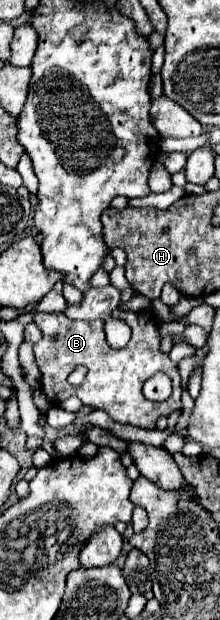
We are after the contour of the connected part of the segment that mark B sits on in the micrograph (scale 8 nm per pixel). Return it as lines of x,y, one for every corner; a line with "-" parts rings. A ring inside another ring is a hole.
115,308
111,316
127,322
133,332
129,344
121,350
115,350
107,344
103,332
103,320
95,320
95,322
71,320
65,314
45,314
45,312
37,312
33,316
33,322
43,332
43,338
33,346
35,360
43,378
41,390
47,394
51,404
59,404
69,396
77,396
83,404
105,410
111,416
111,420
119,424
131,424
131,426
151,430
155,428
157,418
169,416
173,410
181,408
179,364
175,364
167,354
161,352
157,318
151,312
131,312
131,310
-
81,364
89,368
87,378
81,386
71,386
67,382
67,376
-
155,372
165,372
171,380
175,380
173,394
165,402
151,402
141,392
143,382
151,378

